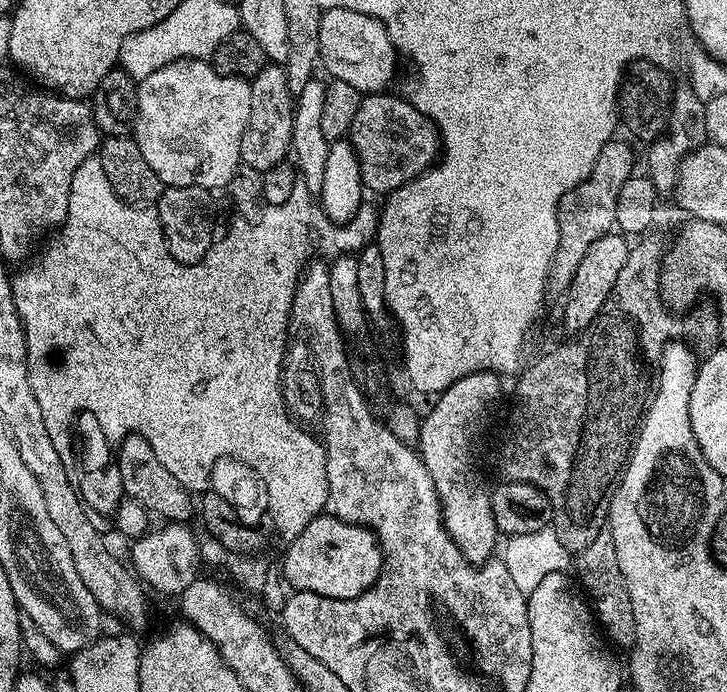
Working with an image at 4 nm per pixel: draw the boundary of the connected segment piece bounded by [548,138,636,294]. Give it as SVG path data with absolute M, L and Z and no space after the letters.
M613 138L606 142L606 146L602 146L602 154L598 154L598 162L594 162L592 173L581 184L574 186L574 190L567 192L558 206L558 250L548 275L548 287L553 293L567 293L578 270L578 262L586 258L590 246L594 246L598 238L616 228L618 193L622 191L623 184L634 175L635 168L632 167L636 164L631 146L620 139Z

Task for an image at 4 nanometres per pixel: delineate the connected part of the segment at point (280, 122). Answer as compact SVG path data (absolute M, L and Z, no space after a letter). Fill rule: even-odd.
M269 62L256 76L251 77L250 122L242 134L240 162L265 173L285 163L292 151L294 130L294 94L288 89L288 73L279 63Z

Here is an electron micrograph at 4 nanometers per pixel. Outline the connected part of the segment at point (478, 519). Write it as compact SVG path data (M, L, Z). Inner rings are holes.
M495 371L466 374L435 397L436 405L428 417L420 420L418 451L430 478L434 478L440 510L444 514L444 528L469 564L479 566L493 559L498 541L492 493L489 485L480 481L476 464L472 461L472 447L484 432L496 403L500 400L501 377Z

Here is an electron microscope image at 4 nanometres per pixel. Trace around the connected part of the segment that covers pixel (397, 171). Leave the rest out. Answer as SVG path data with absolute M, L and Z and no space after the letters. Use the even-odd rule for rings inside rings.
M368 94L354 114L348 136L362 170L362 182L369 193L397 192L406 182L422 175L436 163L442 152L436 124L413 106L407 98L389 94Z

